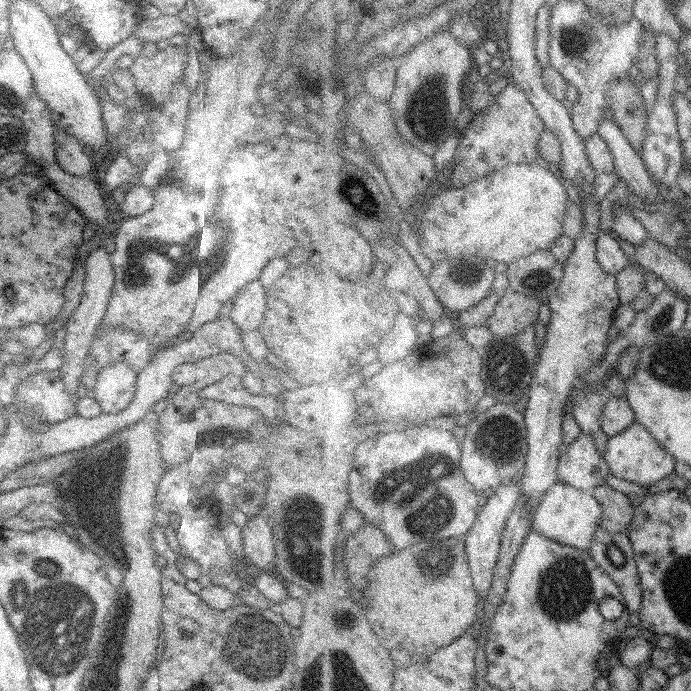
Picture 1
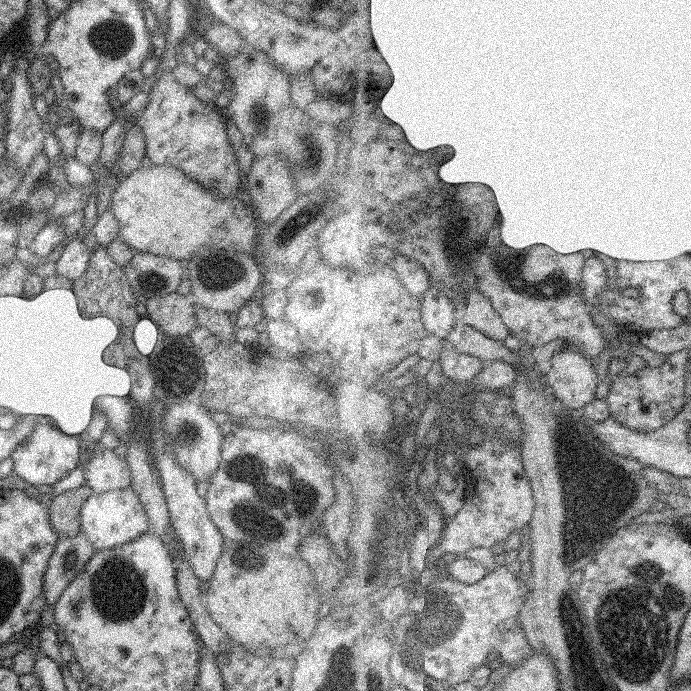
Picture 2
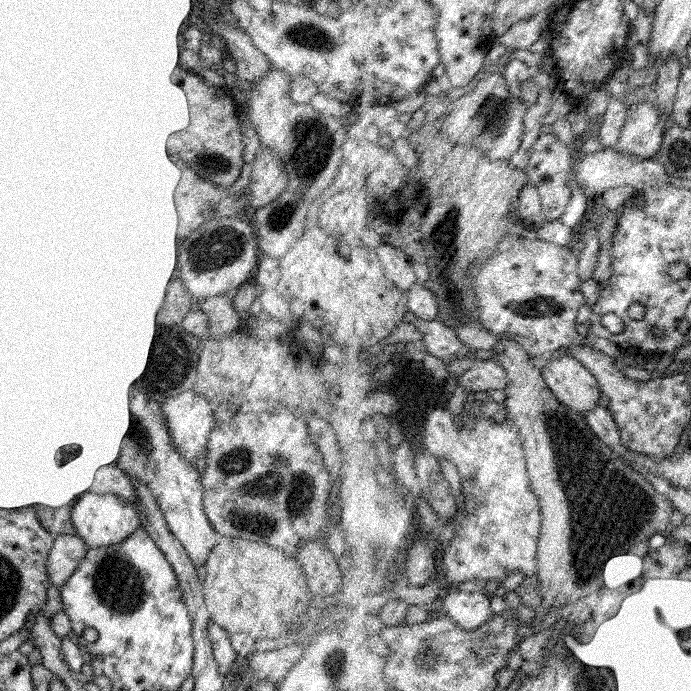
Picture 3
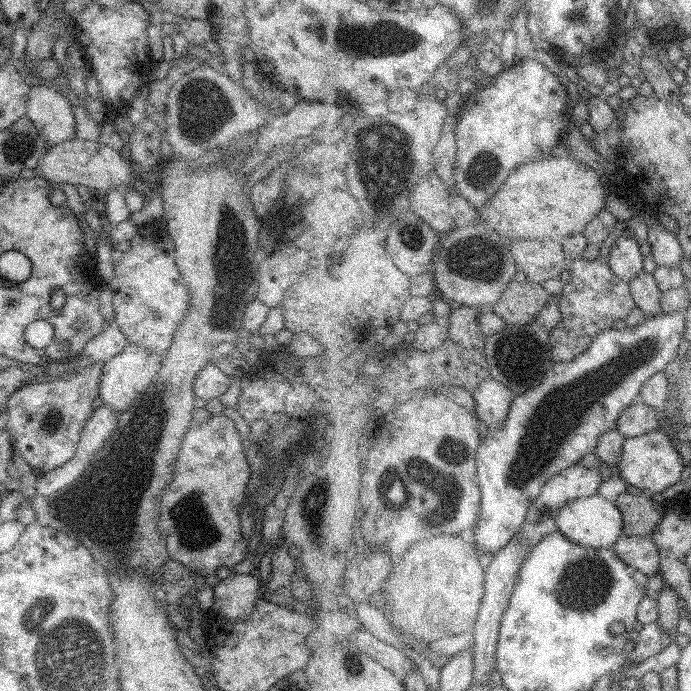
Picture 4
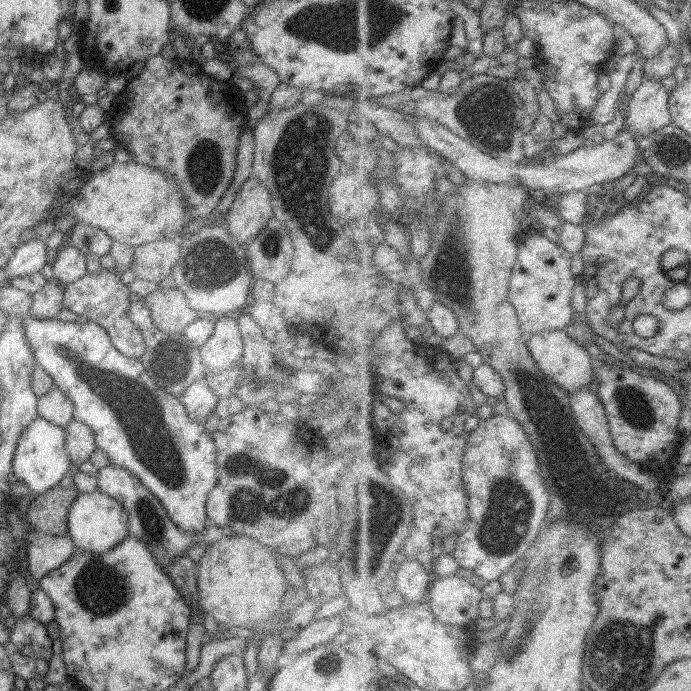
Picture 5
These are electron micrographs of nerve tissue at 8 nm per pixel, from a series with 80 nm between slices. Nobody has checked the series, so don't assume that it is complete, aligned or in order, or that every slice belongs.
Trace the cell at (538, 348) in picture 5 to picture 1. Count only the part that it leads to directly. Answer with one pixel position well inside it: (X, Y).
(113, 389)

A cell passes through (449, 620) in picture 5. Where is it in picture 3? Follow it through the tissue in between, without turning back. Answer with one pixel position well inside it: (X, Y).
(471, 610)

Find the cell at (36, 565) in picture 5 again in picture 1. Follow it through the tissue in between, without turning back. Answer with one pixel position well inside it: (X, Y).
(615, 552)

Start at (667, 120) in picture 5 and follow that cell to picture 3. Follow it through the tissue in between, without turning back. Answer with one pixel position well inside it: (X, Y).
(643, 136)

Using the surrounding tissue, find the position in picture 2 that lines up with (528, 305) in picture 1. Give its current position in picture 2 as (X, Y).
(160, 304)

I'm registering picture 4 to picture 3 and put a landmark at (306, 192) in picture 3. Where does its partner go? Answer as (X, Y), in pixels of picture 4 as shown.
(380, 203)

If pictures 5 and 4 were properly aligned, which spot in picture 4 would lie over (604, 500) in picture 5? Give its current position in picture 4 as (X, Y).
(87, 509)

